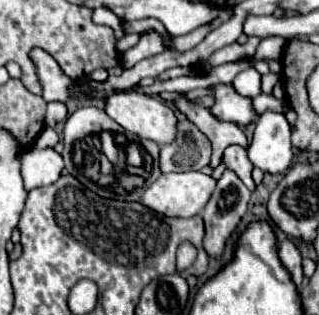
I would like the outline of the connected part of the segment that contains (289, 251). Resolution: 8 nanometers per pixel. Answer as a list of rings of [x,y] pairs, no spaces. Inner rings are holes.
[[[285,238],[281,244],[279,244],[279,258],[283,260],[283,266],[293,274],[293,280],[297,284],[297,288],[301,286],[301,280],[303,280],[303,266],[301,266],[301,252],[297,248],[297,244],[291,240],[291,238]]]

